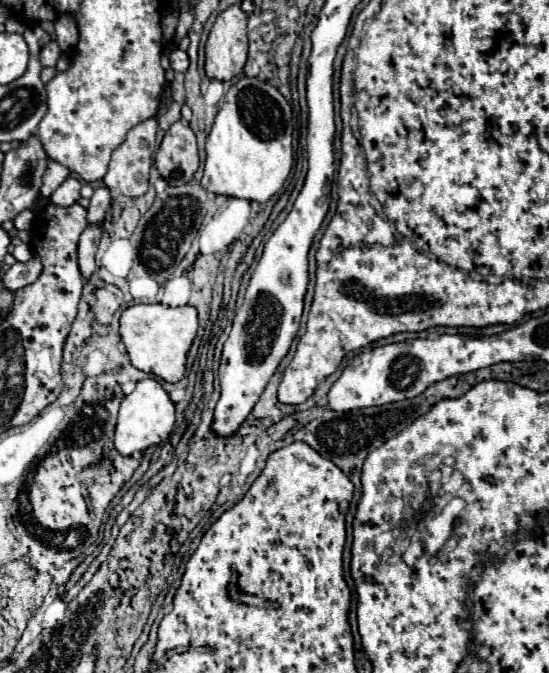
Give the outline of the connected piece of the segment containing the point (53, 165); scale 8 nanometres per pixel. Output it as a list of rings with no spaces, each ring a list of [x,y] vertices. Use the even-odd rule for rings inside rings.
[[[48,159],[48,169],[46,169],[44,177],[42,177],[42,189],[40,189],[42,197],[48,199],[48,197],[52,195],[52,191],[54,191],[68,175],[70,175],[70,171],[68,171],[64,165]]]

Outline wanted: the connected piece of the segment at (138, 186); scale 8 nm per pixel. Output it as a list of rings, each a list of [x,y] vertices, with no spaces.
[[[150,117],[142,123],[138,123],[132,131],[128,131],[124,143],[116,147],[112,153],[108,173],[104,175],[104,185],[110,191],[118,191],[128,197],[142,197],[148,191],[148,177],[150,177],[150,167],[152,167],[152,155],[156,151],[156,131],[158,131],[158,119]]]

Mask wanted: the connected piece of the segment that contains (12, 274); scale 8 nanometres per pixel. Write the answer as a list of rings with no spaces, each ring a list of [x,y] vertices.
[[[32,257],[26,263],[14,263],[4,275],[2,275],[2,283],[6,289],[10,291],[18,291],[22,287],[26,287],[28,283],[34,283],[40,275],[42,267],[40,261],[36,257]]]

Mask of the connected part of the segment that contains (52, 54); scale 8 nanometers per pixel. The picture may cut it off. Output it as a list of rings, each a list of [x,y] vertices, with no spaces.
[[[50,41],[50,43],[42,45],[42,49],[40,49],[40,55],[38,55],[38,59],[40,59],[42,67],[50,67],[50,65],[56,65],[56,61],[58,61],[60,53],[62,53],[62,51],[60,51],[58,43],[56,43],[56,41]]]

